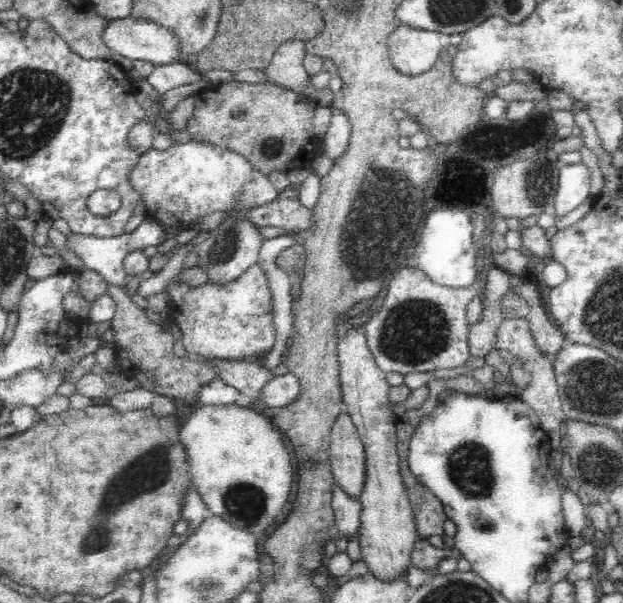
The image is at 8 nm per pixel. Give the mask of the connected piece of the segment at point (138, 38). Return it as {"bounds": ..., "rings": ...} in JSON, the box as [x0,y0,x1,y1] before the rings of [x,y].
{"bounds":[102,16,180,66],"rings":[[[131,16],[109,20],[102,33],[102,40],[113,52],[127,59],[151,62],[155,66],[175,63],[180,57],[180,38],[176,36],[175,30]]]}

